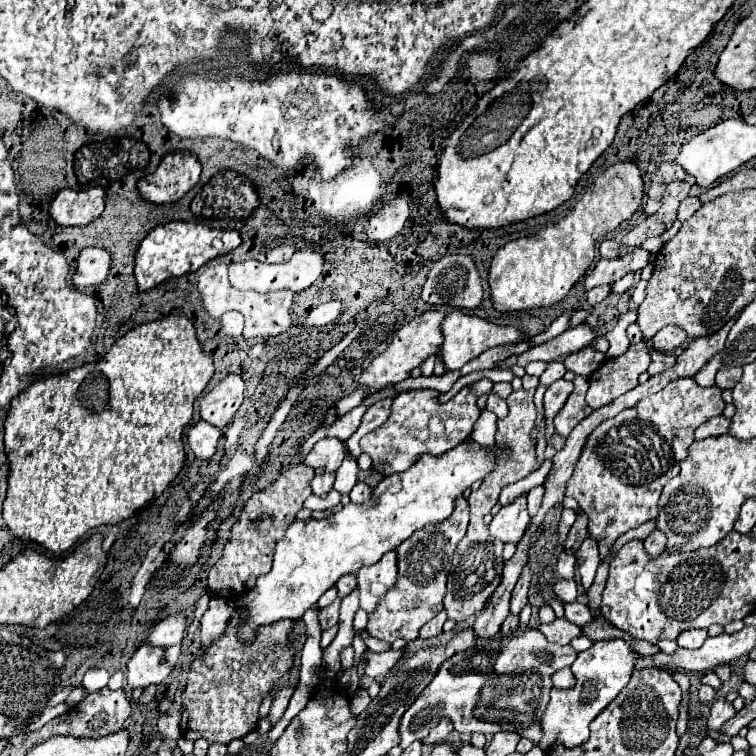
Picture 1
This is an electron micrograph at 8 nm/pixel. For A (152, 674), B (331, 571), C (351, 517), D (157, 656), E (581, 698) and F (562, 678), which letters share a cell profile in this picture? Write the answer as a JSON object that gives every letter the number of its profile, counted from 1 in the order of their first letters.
{"A":1,"B":2,"C":2,"D":1,"E":3,"F":4}

